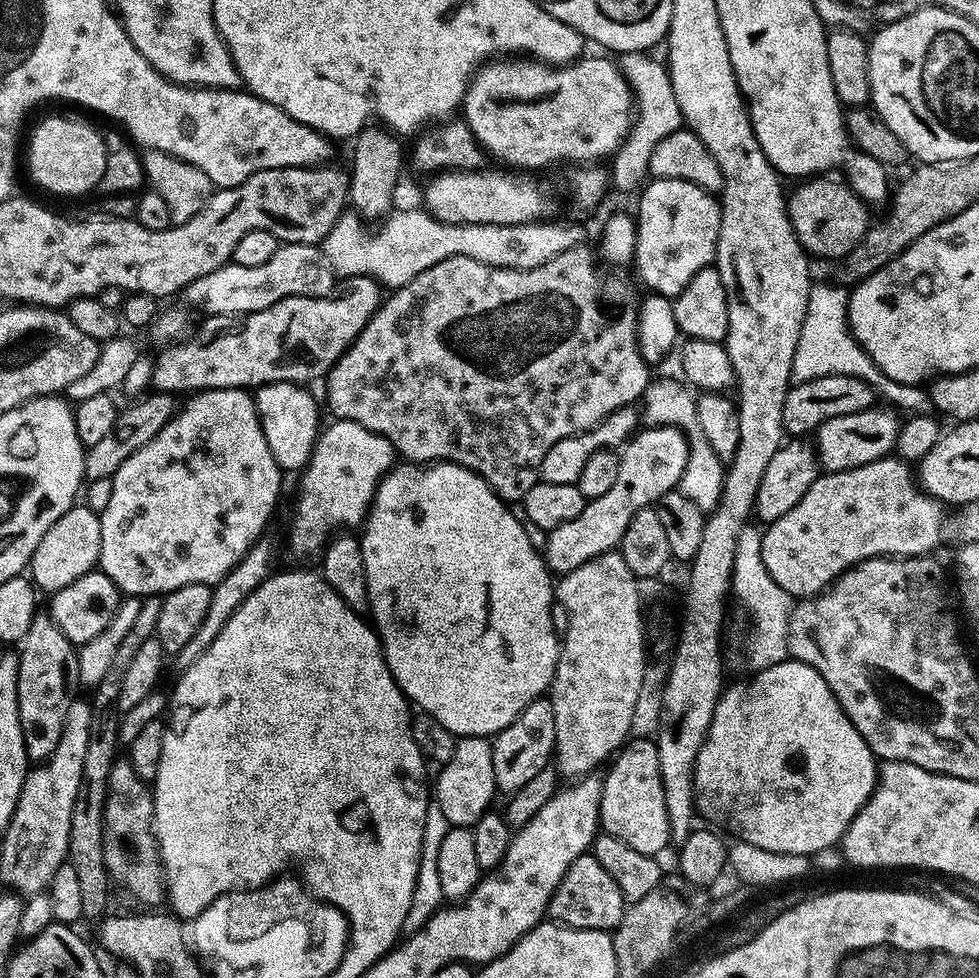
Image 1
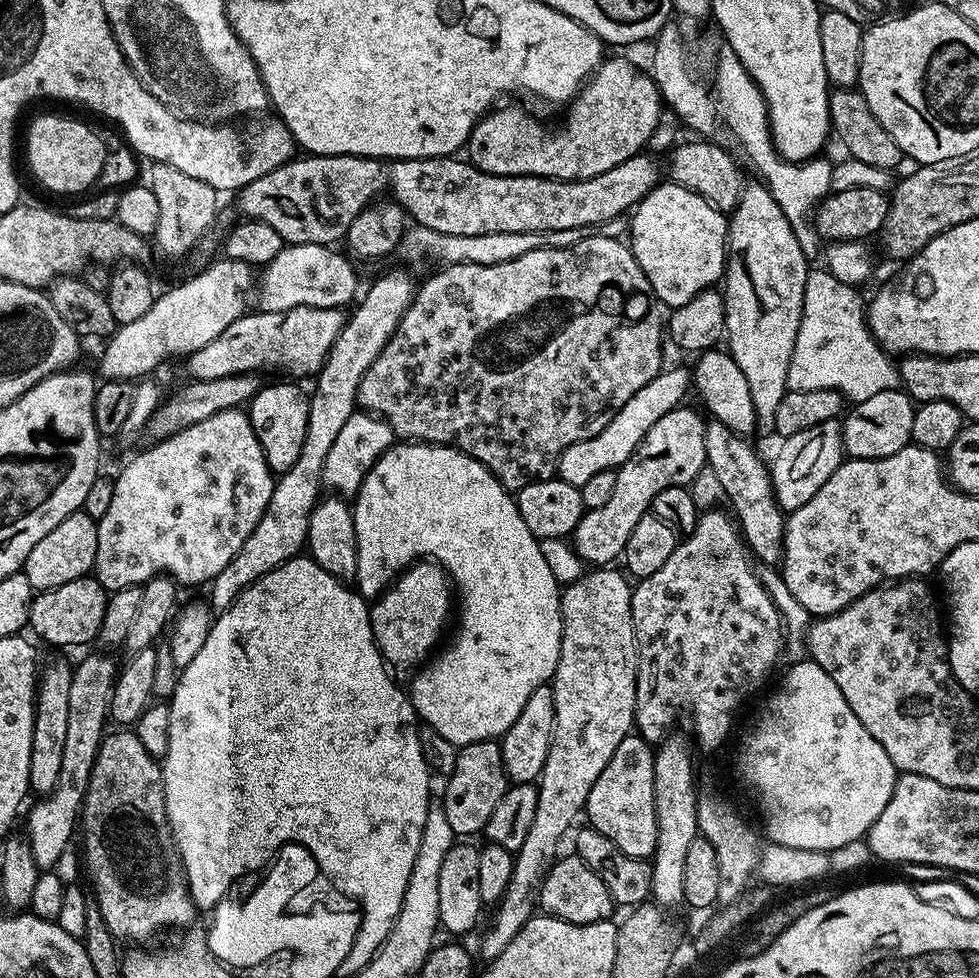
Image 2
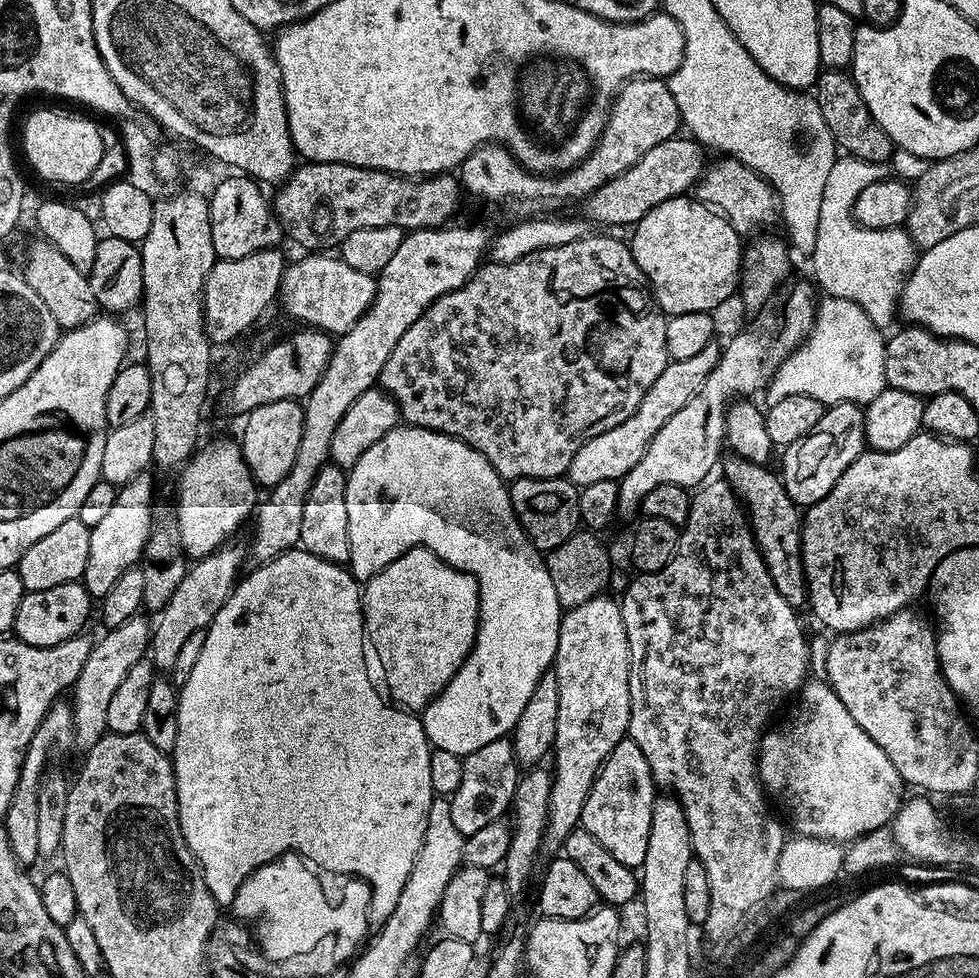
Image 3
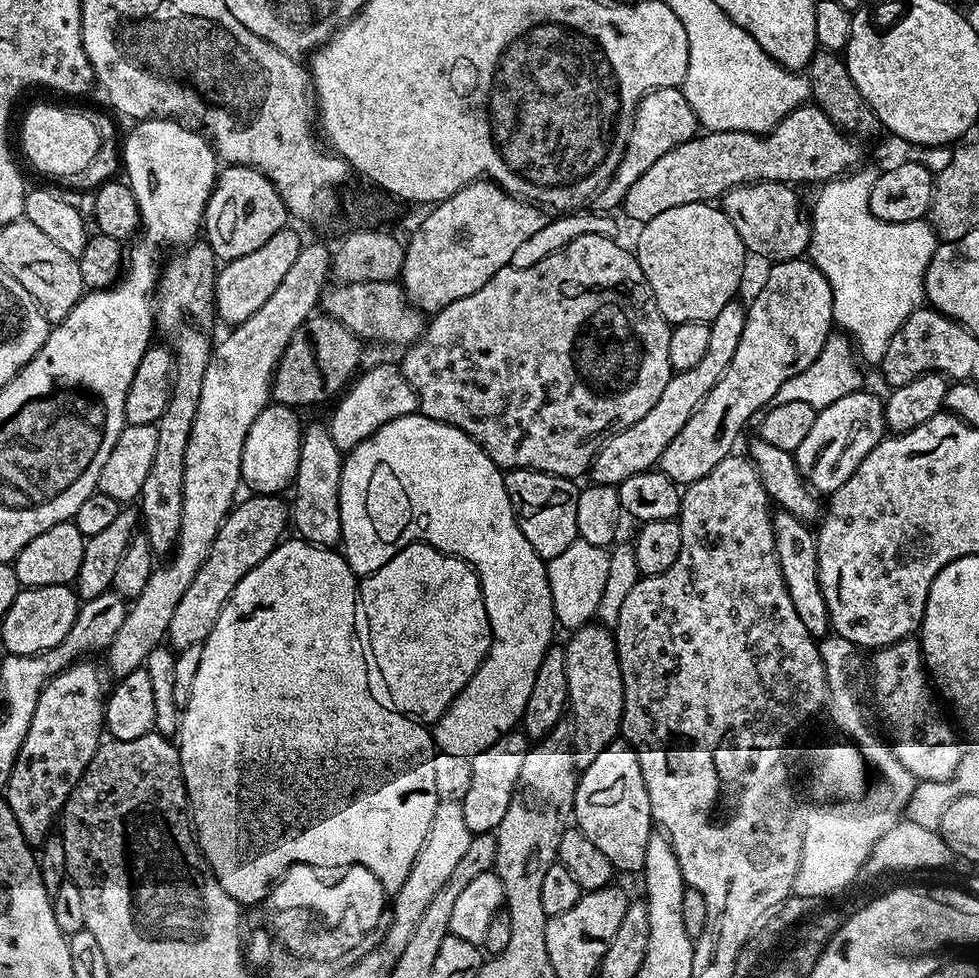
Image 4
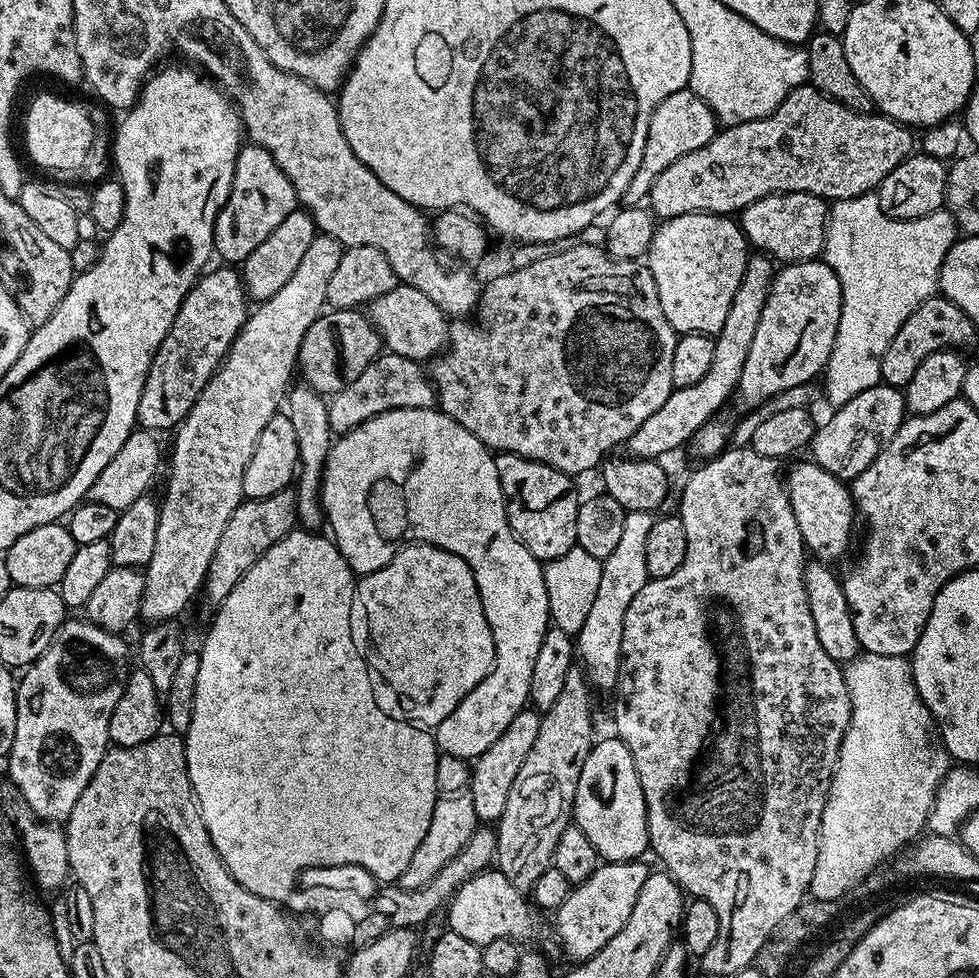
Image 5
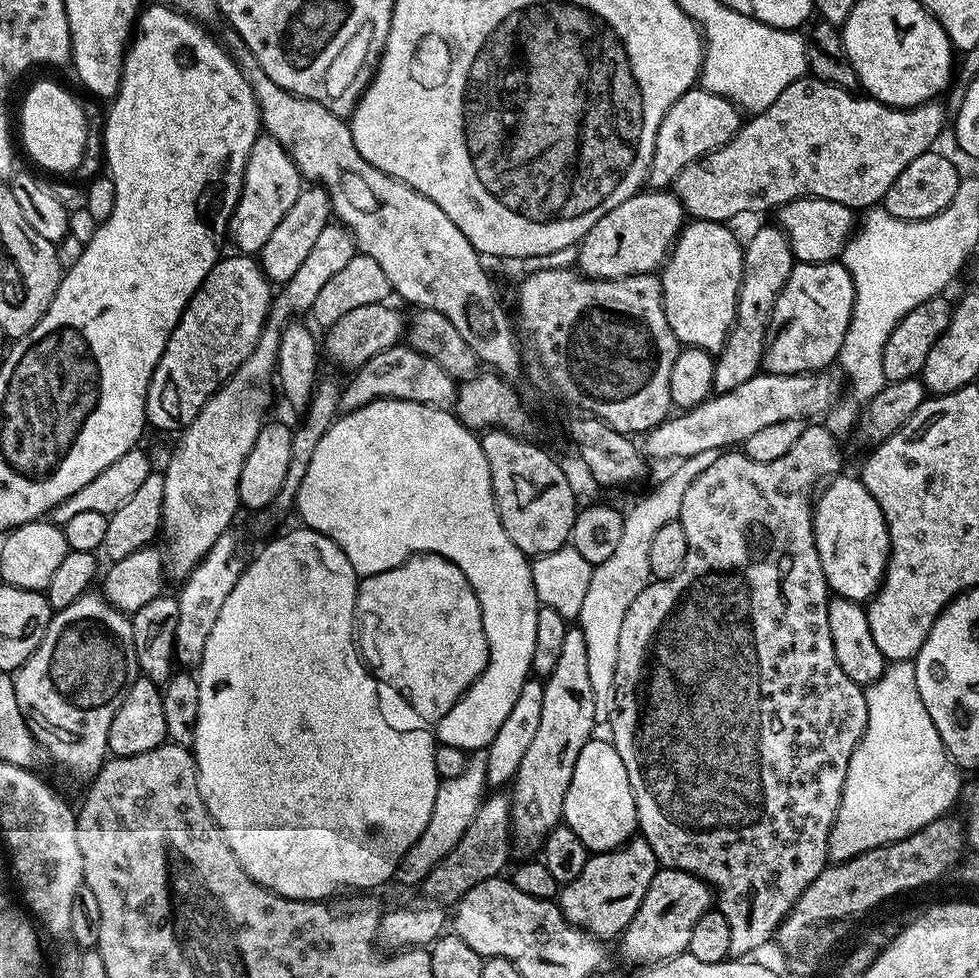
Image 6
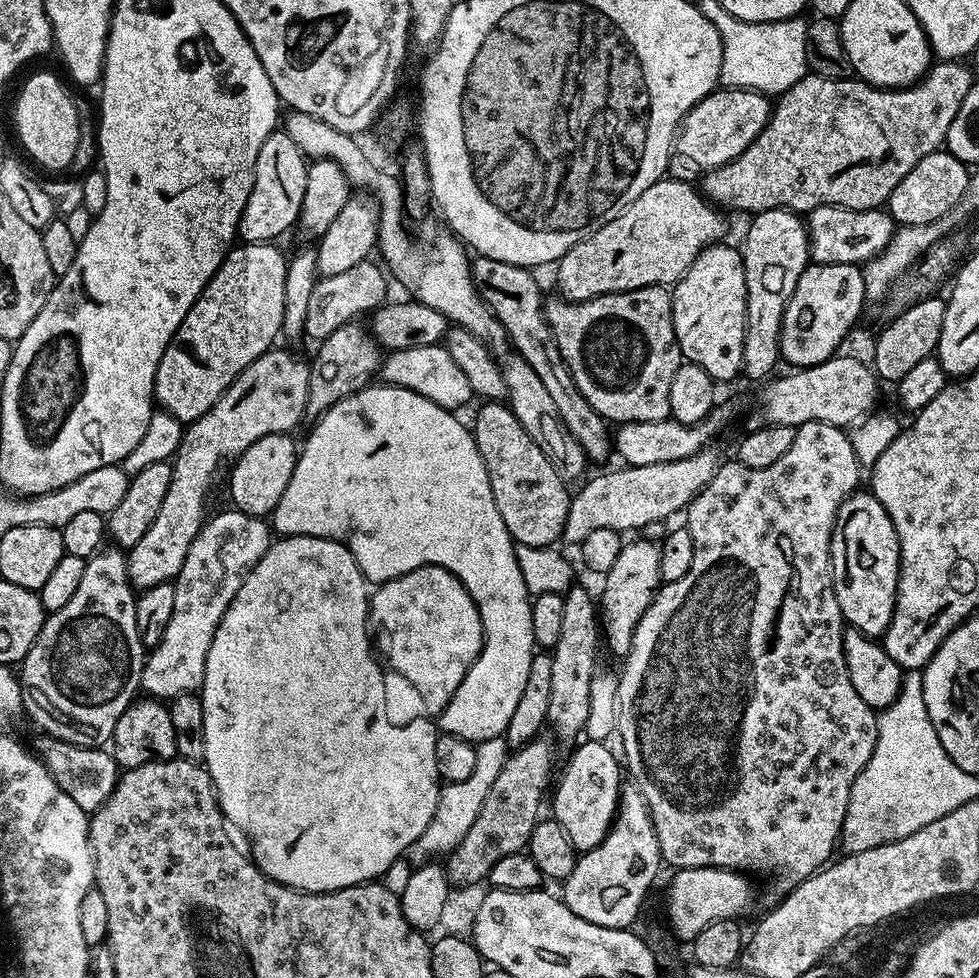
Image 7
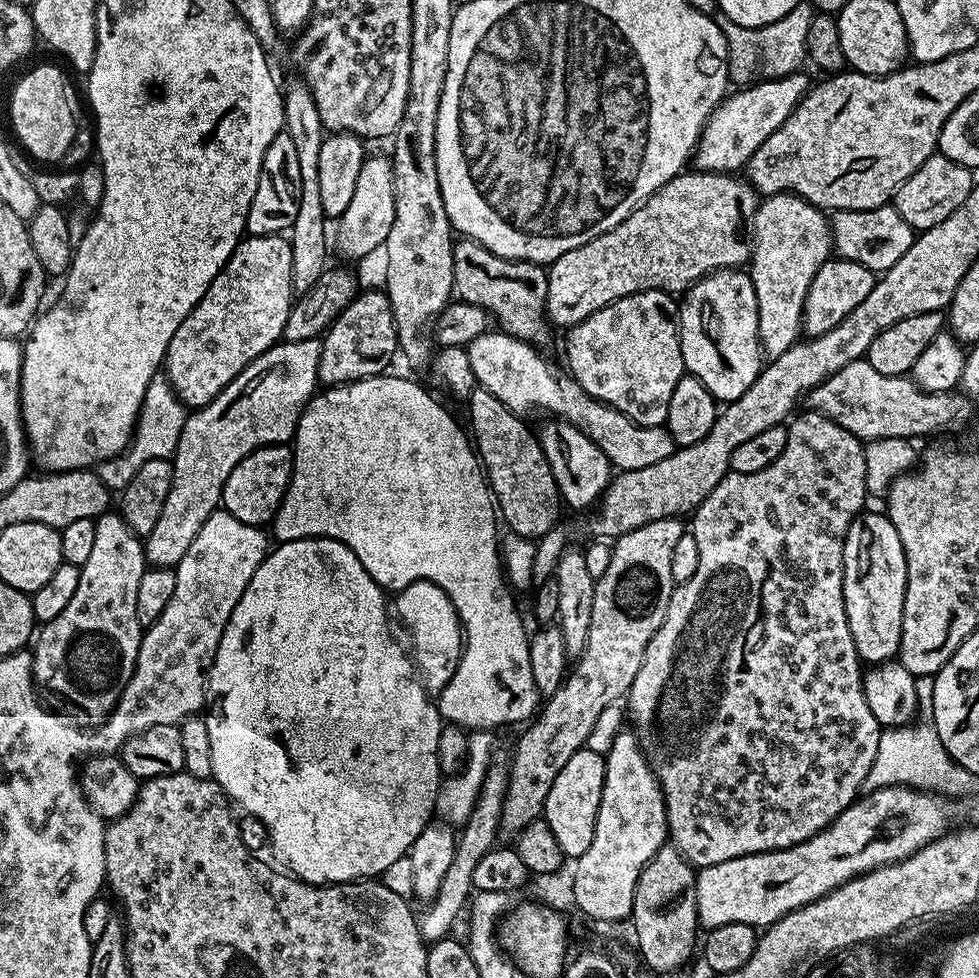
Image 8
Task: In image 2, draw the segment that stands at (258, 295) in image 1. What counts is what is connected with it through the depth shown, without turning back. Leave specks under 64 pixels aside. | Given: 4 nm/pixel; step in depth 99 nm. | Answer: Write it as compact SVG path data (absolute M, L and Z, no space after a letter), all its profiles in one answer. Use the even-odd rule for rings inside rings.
M290 244L284 247L278 258L263 265L261 272L264 273L261 276L259 273L259 311L277 312L290 310L294 306L344 308L351 305L358 296L356 272L352 269L353 261L343 251L340 253L335 252L336 250L335 247L326 244Z

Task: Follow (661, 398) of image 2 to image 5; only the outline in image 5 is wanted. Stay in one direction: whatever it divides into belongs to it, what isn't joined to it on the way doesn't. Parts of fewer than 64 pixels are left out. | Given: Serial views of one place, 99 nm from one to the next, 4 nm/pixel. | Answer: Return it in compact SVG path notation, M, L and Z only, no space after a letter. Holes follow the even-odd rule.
M763 254L749 255L746 270L742 274L742 282L738 290L734 290L734 302L730 302L730 314L726 314L726 322L722 322L722 330L714 339L714 358L710 361L710 370L702 377L702 382L694 382L694 386L673 388L670 398L662 402L659 410L654 410L634 434L630 434L626 445L627 455L638 460L660 460L667 452L689 443L694 433L708 420L717 415L716 412L728 398L736 392L738 382L742 378L742 366L746 366L746 357L750 354L750 342L754 338L754 330L758 330L758 318L762 318L762 306L766 304L768 287L772 284L774 261Z

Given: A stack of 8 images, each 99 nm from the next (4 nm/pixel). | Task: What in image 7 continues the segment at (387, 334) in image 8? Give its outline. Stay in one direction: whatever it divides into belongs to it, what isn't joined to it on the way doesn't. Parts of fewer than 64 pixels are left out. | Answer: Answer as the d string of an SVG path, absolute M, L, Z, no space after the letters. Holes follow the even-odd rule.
M353 322L346 326L338 326L330 338L319 341L316 357L310 360L310 390L306 394L306 410L304 420L315 422L320 415L334 402L342 402L342 398L350 398L350 394L361 392L373 383L379 373L382 349L363 323Z

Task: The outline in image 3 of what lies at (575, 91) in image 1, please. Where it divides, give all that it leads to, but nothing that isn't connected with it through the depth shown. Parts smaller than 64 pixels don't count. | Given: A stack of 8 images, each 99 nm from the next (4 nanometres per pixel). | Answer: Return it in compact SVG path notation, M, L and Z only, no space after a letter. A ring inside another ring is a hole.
M638 76L621 86L612 110L608 113L608 121L600 140L589 156L569 172L555 178L530 173L513 158L507 148L489 142L481 144L462 161L458 179L467 195L469 192L488 204L501 204L506 211L513 212L516 218L528 218L543 213L540 212L543 208L560 208L575 200L587 200L598 190L598 186L630 170L630 166L634 166L634 162L638 162L646 150L658 146L658 142L671 140L681 128L678 102L674 102L674 94L670 94L667 83L655 76Z

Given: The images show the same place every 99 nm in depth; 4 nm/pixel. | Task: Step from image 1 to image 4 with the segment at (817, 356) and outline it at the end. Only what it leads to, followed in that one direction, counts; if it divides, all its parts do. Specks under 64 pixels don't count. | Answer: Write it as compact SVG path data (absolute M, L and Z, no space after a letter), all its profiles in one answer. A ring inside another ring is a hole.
M833 334L822 346L822 352L818 354L818 358L814 358L814 362L810 362L810 366L806 366L802 374L794 374L790 382L784 383L778 389L778 394L774 394L770 402L766 402L766 406L751 415L749 423L758 426L766 413L784 405L785 402L807 402L809 406L819 410L830 406L830 402L838 402L838 398L846 398L846 394L861 391L863 384L860 383L863 382L864 376L860 373L860 368L862 369L862 364L852 340L844 334Z

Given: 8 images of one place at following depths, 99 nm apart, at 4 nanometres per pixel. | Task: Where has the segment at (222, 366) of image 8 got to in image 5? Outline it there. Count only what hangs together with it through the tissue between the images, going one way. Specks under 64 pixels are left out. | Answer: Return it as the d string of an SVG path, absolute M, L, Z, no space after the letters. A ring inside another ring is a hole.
M213 267L205 271L197 280L196 285L188 291L166 338L152 356L150 370L142 386L142 398L138 398L136 422L141 429L153 434L161 434L160 432L166 431L167 428L175 430L180 427L181 422L190 414L194 402L198 402L198 394L202 394L206 382L210 382L212 375L220 369L220 364L230 350L234 338L248 320L250 297L244 287L243 275L235 267L220 267L224 268L214 269Z

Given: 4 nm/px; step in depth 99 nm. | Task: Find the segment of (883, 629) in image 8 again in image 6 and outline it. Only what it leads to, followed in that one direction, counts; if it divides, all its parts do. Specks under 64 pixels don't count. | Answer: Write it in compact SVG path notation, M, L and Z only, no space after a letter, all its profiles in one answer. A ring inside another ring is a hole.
M837 474L819 489L812 506L812 529L814 542L818 546L818 562L822 562L822 574L828 583L829 593L841 596L843 600L867 602L876 595L884 581L884 571L888 565L888 527L884 521L874 494L866 490L859 475Z

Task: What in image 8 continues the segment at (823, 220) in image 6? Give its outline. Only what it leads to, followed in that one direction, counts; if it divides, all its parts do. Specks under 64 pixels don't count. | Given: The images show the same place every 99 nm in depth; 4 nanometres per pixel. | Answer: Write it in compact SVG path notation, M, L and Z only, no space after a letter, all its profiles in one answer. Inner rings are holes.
M891 203L874 210L832 212L830 223L835 255L842 260L858 262L877 274L890 270L890 266L894 266L894 262L898 262L898 258L902 258L902 254L910 250L914 239L914 229Z

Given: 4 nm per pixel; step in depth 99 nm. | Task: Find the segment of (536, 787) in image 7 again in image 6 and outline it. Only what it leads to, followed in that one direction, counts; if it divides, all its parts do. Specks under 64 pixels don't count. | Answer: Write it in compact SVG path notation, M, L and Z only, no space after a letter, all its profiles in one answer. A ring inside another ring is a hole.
M489 795L480 803L474 822L466 826L466 834L458 838L458 846L430 870L422 885L423 895L431 898L441 906L455 905L456 901L466 895L478 882L497 879L504 867L507 869L508 855L513 855L512 846L512 805L509 797Z

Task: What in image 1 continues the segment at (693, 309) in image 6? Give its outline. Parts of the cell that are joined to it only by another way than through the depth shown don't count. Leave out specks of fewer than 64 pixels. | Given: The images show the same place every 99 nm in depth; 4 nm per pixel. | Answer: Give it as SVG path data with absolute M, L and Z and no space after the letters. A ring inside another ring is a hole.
M653 179L643 185L639 196L634 267L649 293L675 298L686 290L690 278L694 278L698 270L709 267L716 259L719 199L685 180Z

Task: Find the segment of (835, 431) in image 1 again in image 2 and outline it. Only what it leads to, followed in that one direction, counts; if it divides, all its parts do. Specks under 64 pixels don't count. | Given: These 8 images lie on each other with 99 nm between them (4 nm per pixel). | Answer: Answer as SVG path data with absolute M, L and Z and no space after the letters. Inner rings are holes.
M900 388L882 390L874 398L853 403L842 420L845 453L853 460L877 460L898 454L911 441L916 409L912 397Z

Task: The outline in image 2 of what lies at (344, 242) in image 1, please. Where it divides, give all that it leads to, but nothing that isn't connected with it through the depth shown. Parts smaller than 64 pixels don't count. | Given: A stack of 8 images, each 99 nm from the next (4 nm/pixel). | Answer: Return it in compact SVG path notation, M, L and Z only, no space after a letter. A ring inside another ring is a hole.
M412 226L404 233L400 240L398 256L404 260L440 260L444 256L443 263L450 264L497 264L498 262L510 262L514 258L522 258L522 254L530 254L530 250L539 248L565 248L567 244L577 244L582 238L590 235L589 229L578 230L554 230L553 232L527 232L526 234L474 234L463 236L462 234L438 234L438 230L426 230L419 226Z

